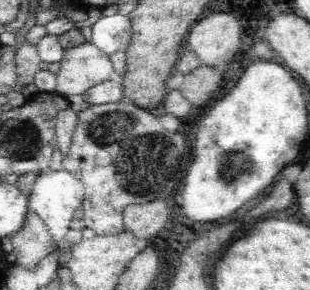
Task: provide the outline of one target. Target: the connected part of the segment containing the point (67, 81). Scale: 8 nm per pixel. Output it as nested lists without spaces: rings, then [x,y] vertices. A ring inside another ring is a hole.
[[[91,41],[64,49],[59,61],[61,67],[54,94],[66,98],[83,96],[96,84],[108,80],[113,73],[109,53],[102,52]]]

